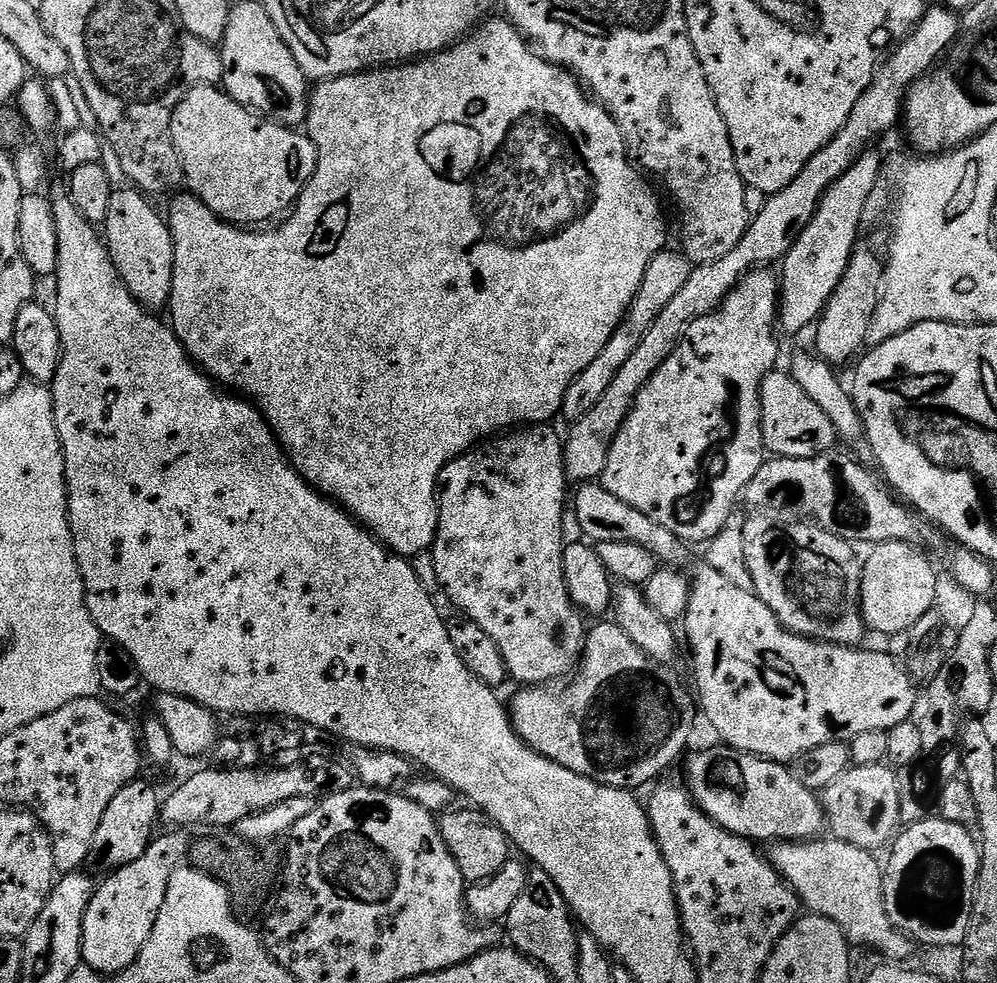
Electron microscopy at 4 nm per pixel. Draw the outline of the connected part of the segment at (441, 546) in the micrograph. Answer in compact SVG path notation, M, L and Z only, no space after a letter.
M530 424L527 426L517 427L515 430L505 431L503 434L497 435L495 438L489 439L487 442L473 447L458 459L451 460L450 463L440 471L440 479L438 481L440 517L438 518L436 540L430 549L430 555L434 558L434 570L438 570L438 582L440 583L440 588L442 589L442 592L445 592L445 594L448 595L449 602L452 603L458 611L465 612L465 614L460 614L467 617L471 623L482 626L482 630L486 630L486 634L490 634L490 638L494 638L494 643L498 646L498 650L504 659L504 665L508 671L508 676L511 677L511 679L516 679L518 682L517 685L520 686L548 686L553 683L551 680L556 680L559 676L565 675L564 677L567 677L569 673L577 667L578 661L584 650L584 638L586 635L586 623L584 624L585 617L582 615L580 609L576 607L574 601L570 598L568 587L566 586L566 578L564 577L564 545L566 543L566 537L564 537L564 495L567 494L568 488L570 492L570 481L568 476L564 473L564 440L562 439L561 433L559 436L559 434L552 429L552 426L549 426L548 424Z

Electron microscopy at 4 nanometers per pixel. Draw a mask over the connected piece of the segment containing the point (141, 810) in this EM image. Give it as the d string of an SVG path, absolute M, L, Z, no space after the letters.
M137 778L122 786L122 790L114 794L114 802L110 802L106 814L102 814L102 822L98 825L94 843L90 846L87 871L92 874L111 874L134 862L134 858L142 858L142 854L157 835L156 824L160 820L161 807L161 793L156 793L144 778Z

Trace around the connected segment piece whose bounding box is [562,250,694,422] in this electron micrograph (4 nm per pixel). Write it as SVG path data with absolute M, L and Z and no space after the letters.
M665 250L650 258L650 266L646 266L646 274L642 274L642 286L638 286L638 294L628 308L628 313L616 327L614 334L610 334L610 342L606 342L606 346L602 346L602 354L598 354L598 358L594 358L594 362L590 362L590 366L586 366L586 370L582 370L578 378L574 378L574 382L570 382L564 395L563 419L568 419L568 422L581 420L586 414L590 414L590 410L594 410L594 406L598 406L598 398L602 398L610 382L618 378L618 370L626 366L626 358L630 358L630 354L638 350L642 338L646 338L646 330L654 326L654 318L658 318L658 314L662 314L666 305L676 297L678 290L686 286L686 278L690 278L694 265L683 251L675 251Z

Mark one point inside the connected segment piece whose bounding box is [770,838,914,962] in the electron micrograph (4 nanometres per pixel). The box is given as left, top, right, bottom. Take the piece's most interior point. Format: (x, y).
(840, 881)

